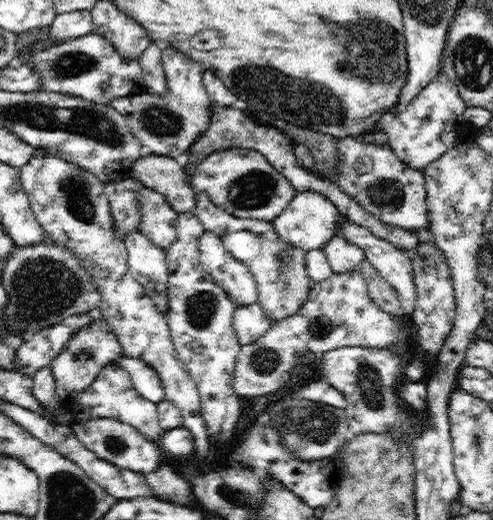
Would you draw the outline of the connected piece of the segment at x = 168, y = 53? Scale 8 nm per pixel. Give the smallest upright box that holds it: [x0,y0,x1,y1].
[108,46,215,158]

